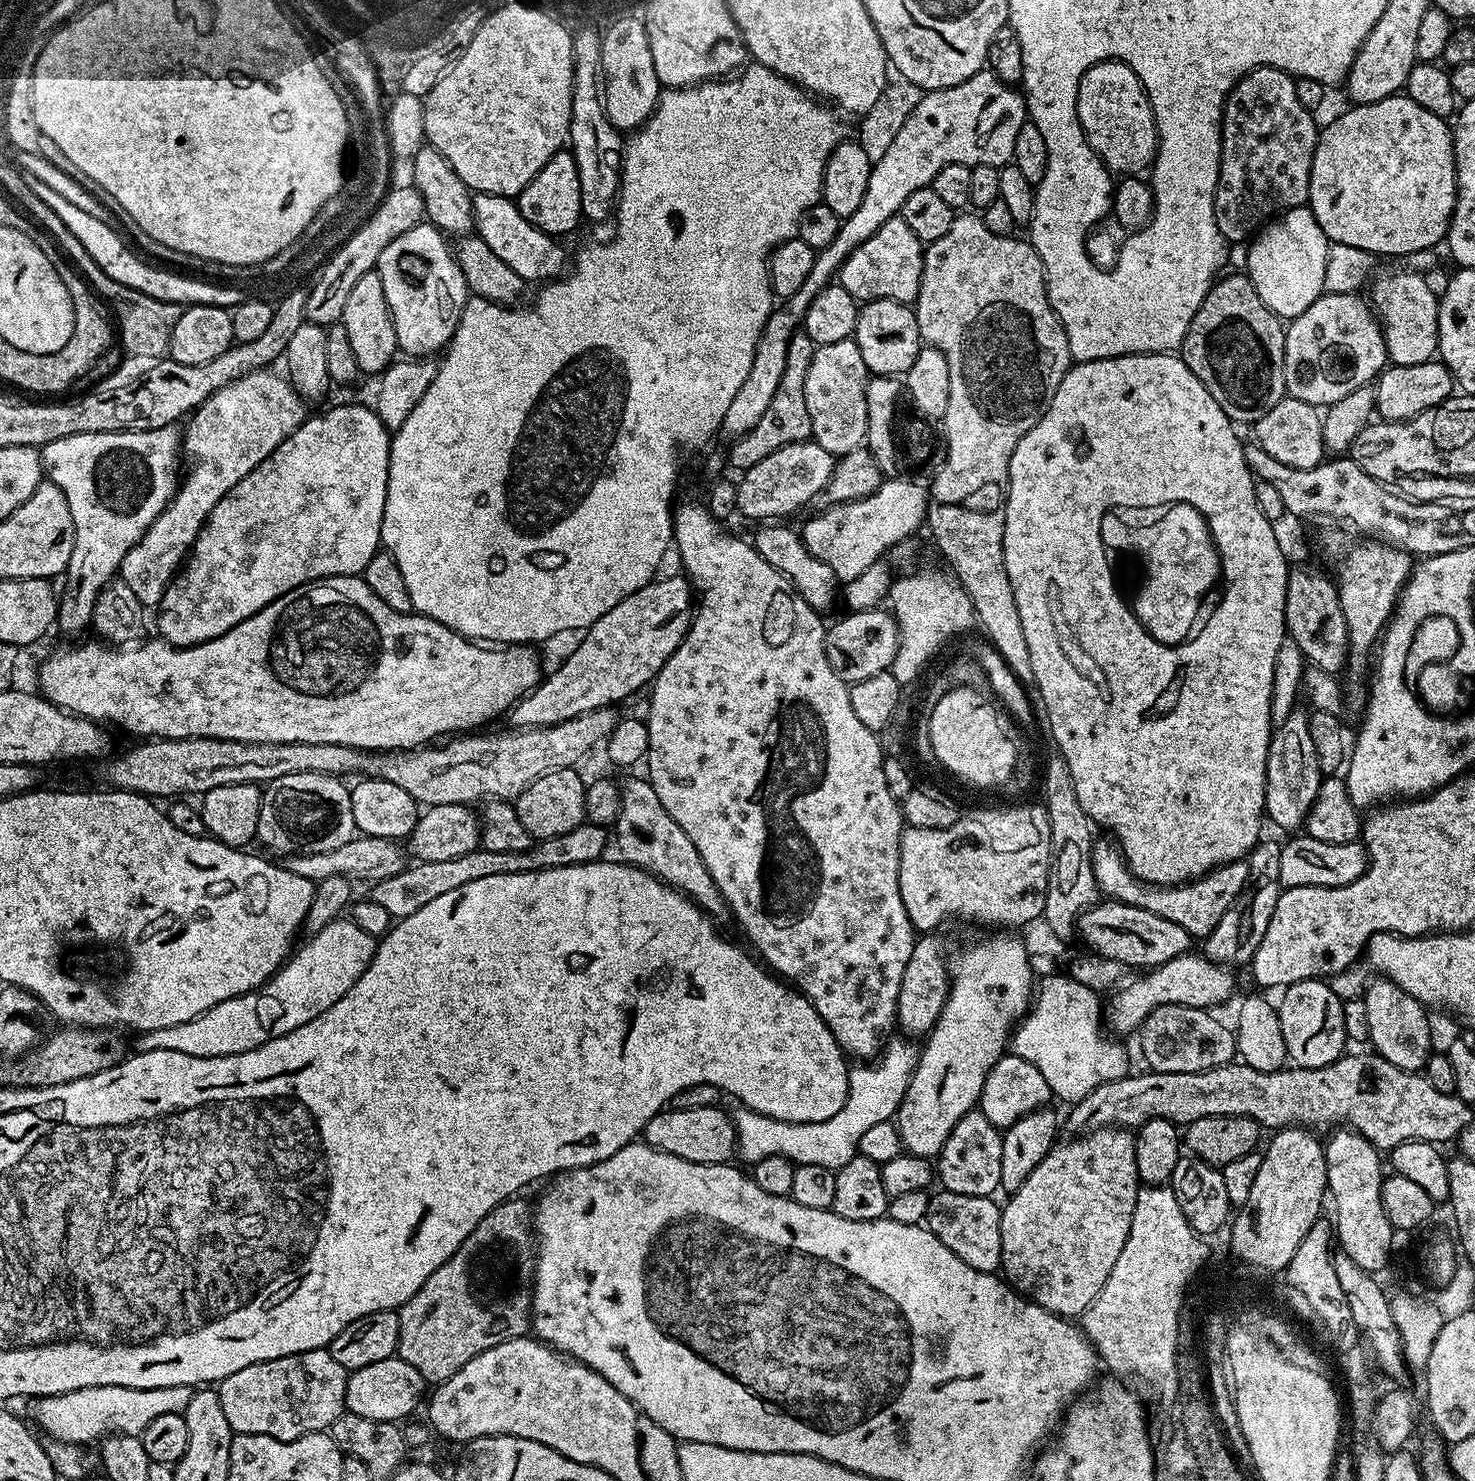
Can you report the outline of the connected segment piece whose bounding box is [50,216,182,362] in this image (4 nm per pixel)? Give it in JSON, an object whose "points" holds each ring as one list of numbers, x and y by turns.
{"points":[[52,216,50,222,52,223,50,235,59,244,60,251,67,256,69,264,84,277,88,287,110,309,120,348,129,357,137,356,142,360,140,362,152,362,148,360,156,360,159,356,167,357,170,334,174,334,174,322,178,322,182,311,181,305,150,298,150,294,142,294,130,286,122,286,122,282,114,282,114,278,110,278,110,274,106,274,106,270,102,270,102,266,98,266,98,262,90,258,90,254,86,254,86,246,82,246,82,242,78,242,78,238,74,238,70,230,66,230,62,218]]}

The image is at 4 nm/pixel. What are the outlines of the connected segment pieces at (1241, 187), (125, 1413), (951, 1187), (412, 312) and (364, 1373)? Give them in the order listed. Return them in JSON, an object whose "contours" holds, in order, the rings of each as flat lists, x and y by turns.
{"contours":[[[1260,67,1248,72,1228,93,1220,123,1220,169,1214,194,1214,222,1225,240,1247,241,1280,211,1301,207,1308,200,1311,153,1318,124,1298,100,1295,79,1280,68]],[[90,1386,66,1394,53,1396,33,1396,27,1401,27,1419,41,1433,51,1439,67,1444,87,1444,99,1441,101,1436,123,1434,139,1436,146,1426,162,1414,182,1414,190,1406,193,1389,182,1386,162,1386,161,1388,127,1388,126,1386]],[[979,1110,968,1112,958,1122,958,1126,950,1130,950,1138,946,1138,940,1151,939,1187,954,1194,992,1196,999,1189,1002,1178,1003,1141,1001,1129,990,1118,986,1118,986,1114]],[[421,222,406,230,402,238,394,238,376,263,374,271,382,278,382,290,386,290,396,346,405,357,432,358,437,355,436,351,447,349,456,333,464,304,470,299,466,278,447,242,440,229]],[[399,1355,382,1358,382,1362,362,1366,349,1375,344,1407,362,1418,374,1418,378,1422,404,1422,415,1413,412,1411,420,1403,420,1407,425,1403,424,1388,426,1381,410,1362,400,1359]]]}

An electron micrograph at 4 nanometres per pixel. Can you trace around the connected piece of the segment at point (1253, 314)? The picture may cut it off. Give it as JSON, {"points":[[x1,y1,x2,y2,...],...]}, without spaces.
{"points":[[1224,274,1213,283,1202,306,1198,306,1198,314,1194,314,1190,330,1186,330,1178,355,1194,370,1198,382,1214,394,1231,420,1240,426,1252,426,1286,396,1285,331,1281,317,1273,314,1266,302,1258,298,1258,290,1254,290,1247,274]]}

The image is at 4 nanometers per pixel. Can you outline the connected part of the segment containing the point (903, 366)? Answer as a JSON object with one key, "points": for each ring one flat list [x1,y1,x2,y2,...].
{"points":[[903,299,869,300,859,309,854,339,871,375,899,377,911,373,920,356,922,341,916,314,904,303]]}

